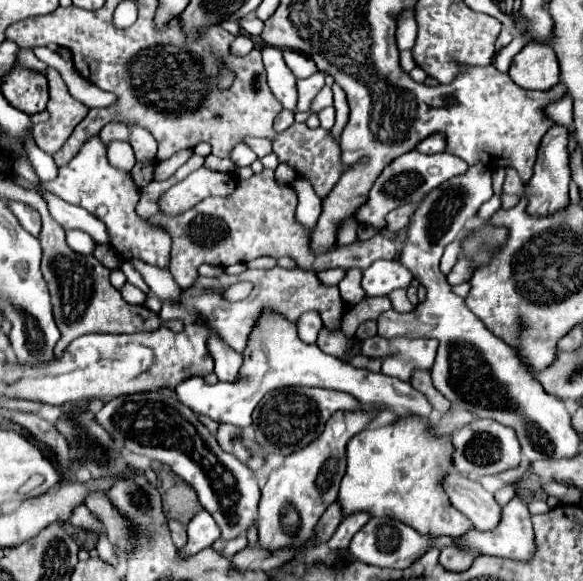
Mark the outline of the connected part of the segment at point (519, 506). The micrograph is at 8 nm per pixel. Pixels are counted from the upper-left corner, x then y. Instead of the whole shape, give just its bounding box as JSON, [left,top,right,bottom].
[464,494,536,562]

